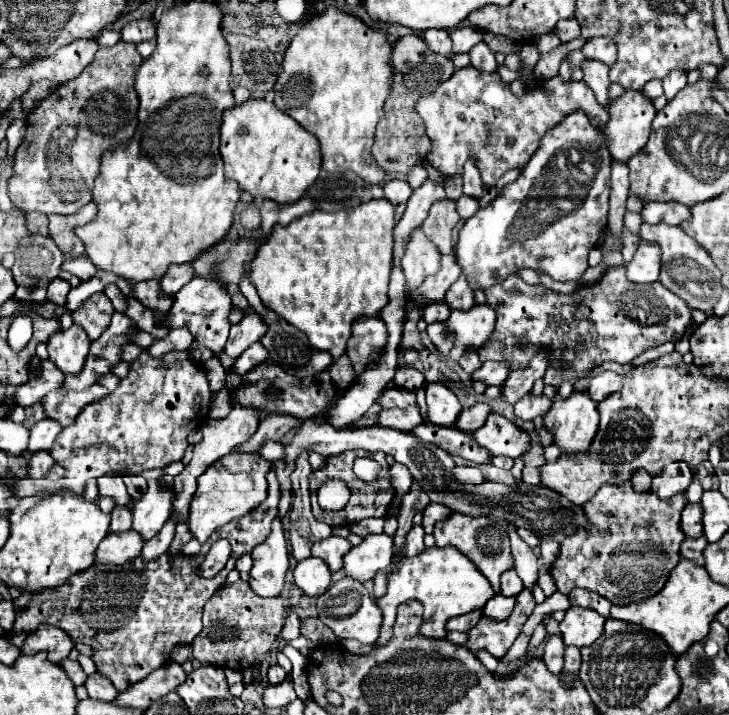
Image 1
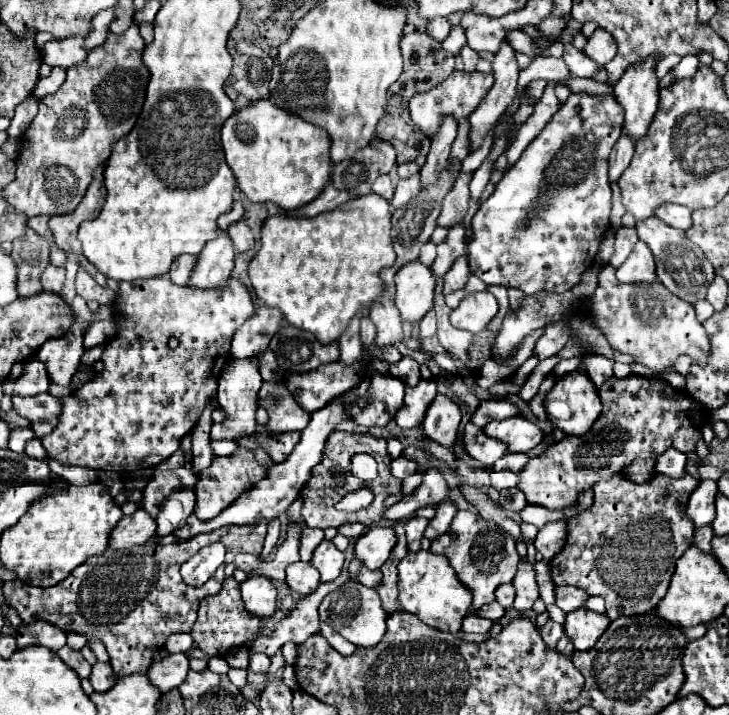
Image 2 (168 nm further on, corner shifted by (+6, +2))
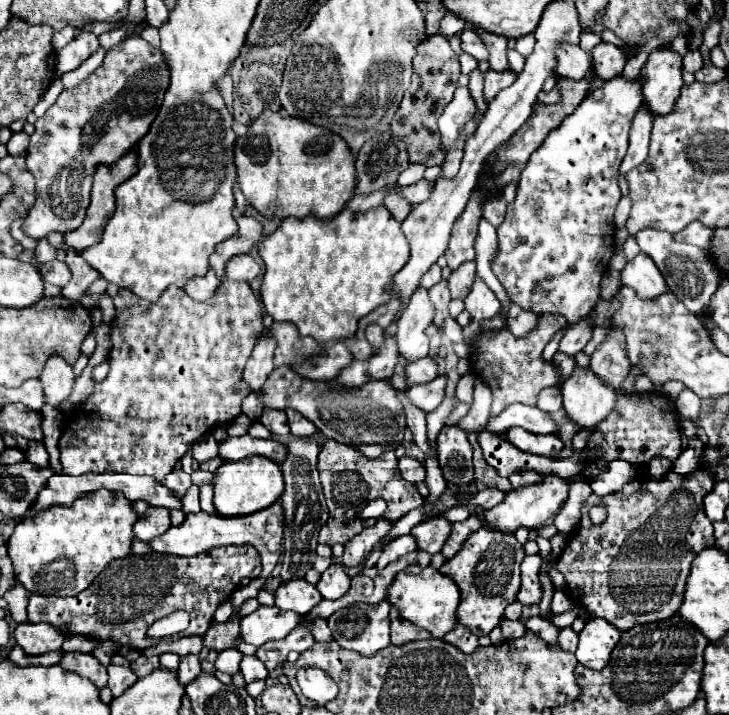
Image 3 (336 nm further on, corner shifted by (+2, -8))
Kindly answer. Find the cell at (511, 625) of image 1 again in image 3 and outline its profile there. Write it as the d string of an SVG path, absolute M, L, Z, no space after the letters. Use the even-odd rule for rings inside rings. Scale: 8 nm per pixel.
M525 556L521 564L521 588L517 600L521 604L537 604L541 600L541 584L539 584L539 566L543 564L541 556Z

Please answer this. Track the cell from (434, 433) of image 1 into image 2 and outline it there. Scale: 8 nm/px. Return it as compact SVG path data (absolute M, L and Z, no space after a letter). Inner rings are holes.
M467 424L459 438L463 442L465 452L473 460L477 460L485 466L493 466L493 462L507 452L505 446L501 446L501 442L493 442L493 438L485 438L485 434L481 434L481 428L477 428L473 424Z

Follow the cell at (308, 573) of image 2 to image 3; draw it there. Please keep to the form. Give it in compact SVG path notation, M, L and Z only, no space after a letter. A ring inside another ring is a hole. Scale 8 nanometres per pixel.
M303 578L281 582L273 596L275 596L275 606L279 610L283 610L283 612L293 610L297 614L309 612L313 606L317 606L323 600L319 590Z

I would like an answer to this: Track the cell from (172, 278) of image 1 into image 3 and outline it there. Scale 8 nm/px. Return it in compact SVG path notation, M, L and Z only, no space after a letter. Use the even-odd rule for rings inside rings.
M209 270L203 278L189 280L187 286L185 286L185 292L187 292L191 298L203 302L203 300L209 300L209 298L217 292L217 288L219 288L219 284L217 284L217 276L215 276L213 270Z

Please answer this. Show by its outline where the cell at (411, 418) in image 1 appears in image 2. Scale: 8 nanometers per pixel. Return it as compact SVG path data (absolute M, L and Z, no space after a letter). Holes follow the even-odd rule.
M421 380L415 388L405 390L405 406L397 410L395 422L399 428L417 428L423 422L425 406L433 402L433 394L437 394L437 386L433 380Z

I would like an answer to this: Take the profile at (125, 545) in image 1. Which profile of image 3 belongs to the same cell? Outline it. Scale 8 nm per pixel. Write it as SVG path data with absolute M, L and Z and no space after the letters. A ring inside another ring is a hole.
M147 508L143 516L139 516L137 524L133 526L133 532L139 540L149 542L153 536L161 536L169 530L171 520L169 520L169 508Z

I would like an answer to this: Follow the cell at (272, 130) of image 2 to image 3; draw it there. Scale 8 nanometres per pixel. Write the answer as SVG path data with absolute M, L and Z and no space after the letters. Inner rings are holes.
M265 110L249 128L245 138L237 140L235 146L235 164L237 164L237 182L247 198L247 202L265 218L305 218L315 216L319 220L335 218L347 202L355 196L357 174L355 174L355 156L341 136L333 134L327 128L315 126L311 122L281 116L277 112Z

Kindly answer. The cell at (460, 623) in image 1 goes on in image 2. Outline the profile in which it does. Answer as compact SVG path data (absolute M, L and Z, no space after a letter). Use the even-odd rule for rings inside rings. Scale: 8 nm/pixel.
M491 602L489 606L485 606L485 610L479 608L479 610L473 610L473 614L485 616L485 618L491 618L491 620L499 620L505 614L505 610L501 606L497 606L497 602Z

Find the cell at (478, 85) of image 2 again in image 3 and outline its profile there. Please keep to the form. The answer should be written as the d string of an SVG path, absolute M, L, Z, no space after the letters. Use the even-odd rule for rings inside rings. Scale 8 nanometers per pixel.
M487 70L485 72L485 100L493 100L497 96L499 90L511 86L515 82L517 74L513 70L505 70L505 72L495 72L495 70Z

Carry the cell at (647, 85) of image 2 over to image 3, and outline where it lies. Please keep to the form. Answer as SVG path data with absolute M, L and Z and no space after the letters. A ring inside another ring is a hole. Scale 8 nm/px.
M653 50L641 70L643 98L653 114L665 114L673 108L683 86L681 54L675 50Z

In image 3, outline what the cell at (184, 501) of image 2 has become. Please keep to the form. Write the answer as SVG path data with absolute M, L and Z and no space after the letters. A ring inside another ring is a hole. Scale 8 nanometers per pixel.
M191 484L187 494L183 496L183 512L189 514L189 512L199 512L199 486L197 484Z

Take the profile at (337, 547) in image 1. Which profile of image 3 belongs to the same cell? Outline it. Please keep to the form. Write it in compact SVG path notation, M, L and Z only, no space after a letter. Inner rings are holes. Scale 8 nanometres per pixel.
M331 564L323 572L323 576L317 584L317 590L321 592L321 596L325 600L337 600L349 590L349 582L351 582L351 578L347 576L345 568L341 564Z

